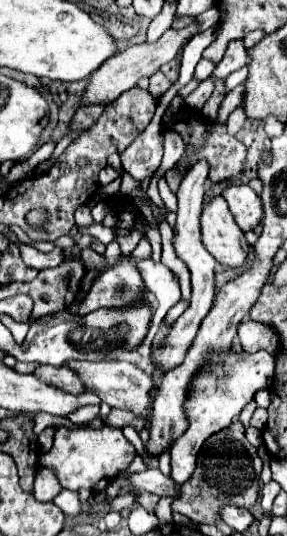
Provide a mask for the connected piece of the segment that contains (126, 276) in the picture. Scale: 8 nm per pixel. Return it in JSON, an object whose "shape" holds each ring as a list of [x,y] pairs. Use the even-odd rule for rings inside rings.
{"shape":[[[144,215],[136,219],[136,229],[140,231],[140,243],[138,247],[130,253],[130,261],[124,261],[120,265],[110,267],[104,271],[98,281],[92,285],[88,295],[80,303],[80,313],[90,313],[90,309],[100,309],[100,307],[120,307],[134,303],[140,293],[144,293],[144,281],[136,269],[138,259],[148,259],[150,257],[150,243],[146,237],[148,223]]]}

